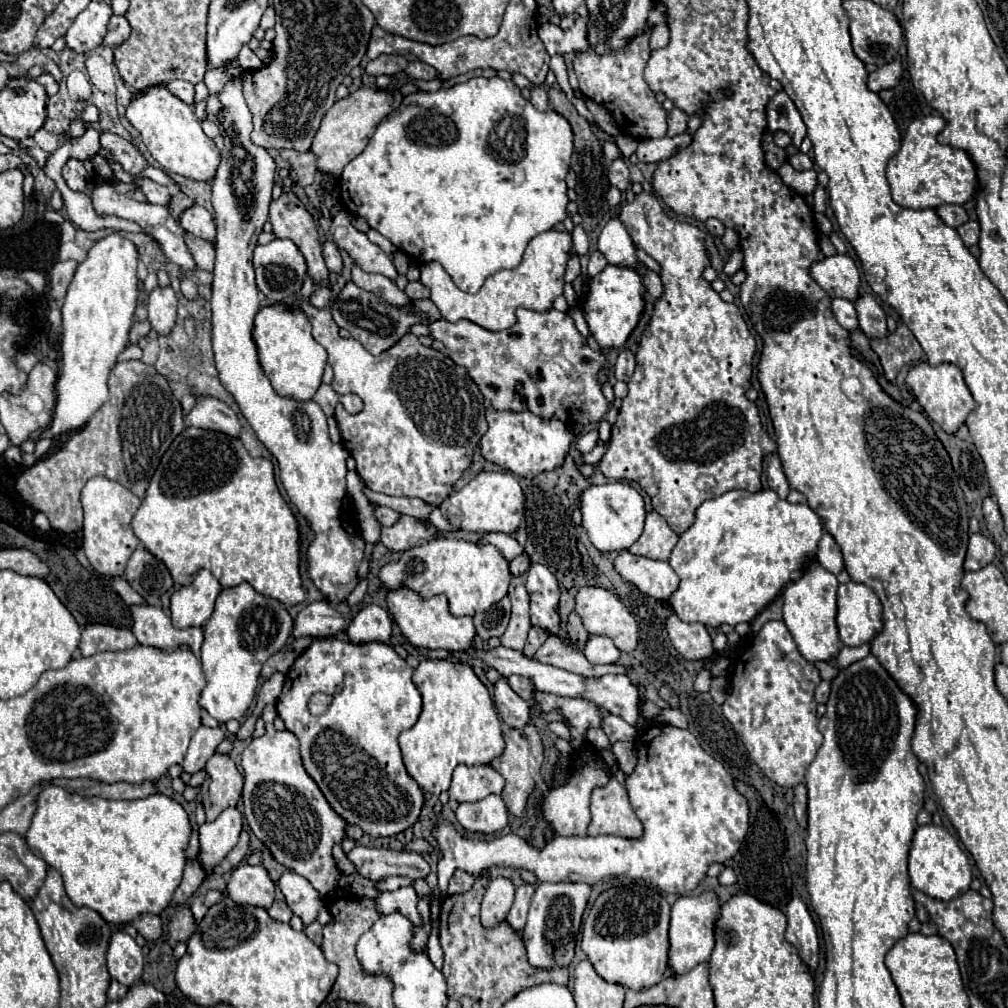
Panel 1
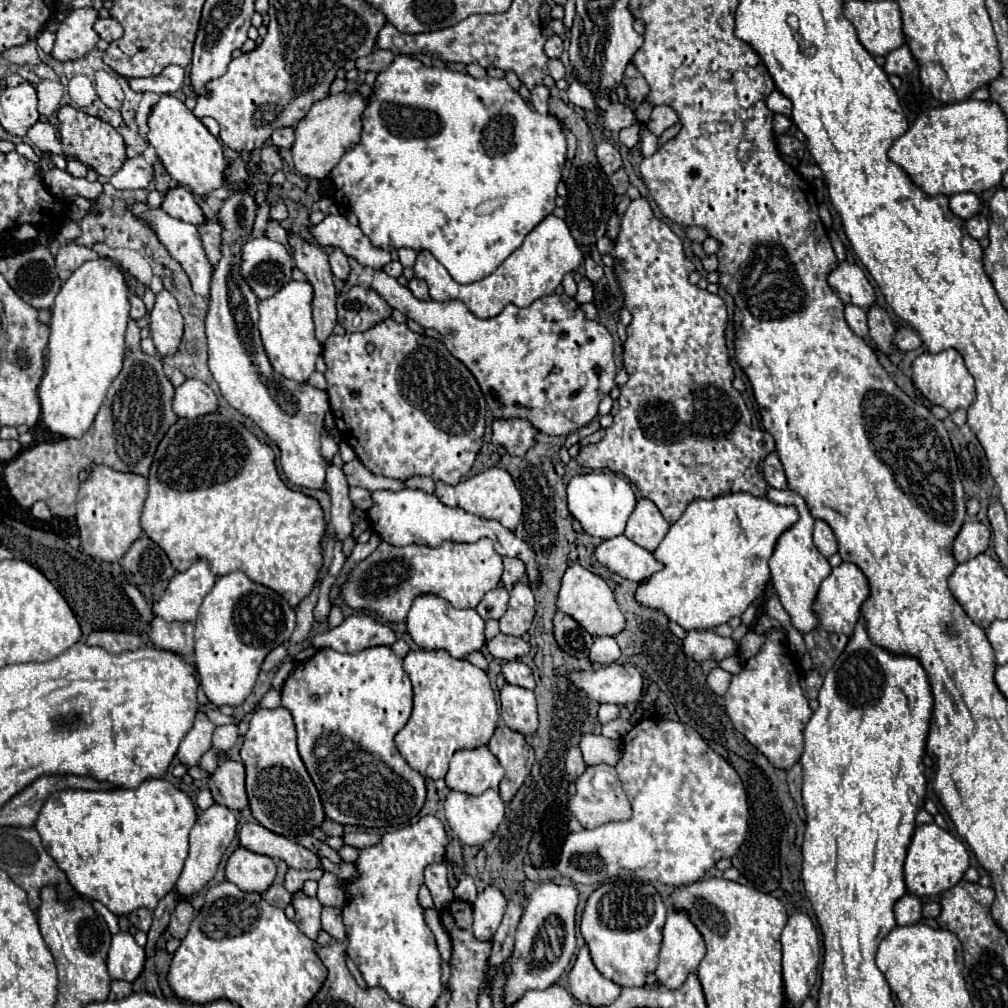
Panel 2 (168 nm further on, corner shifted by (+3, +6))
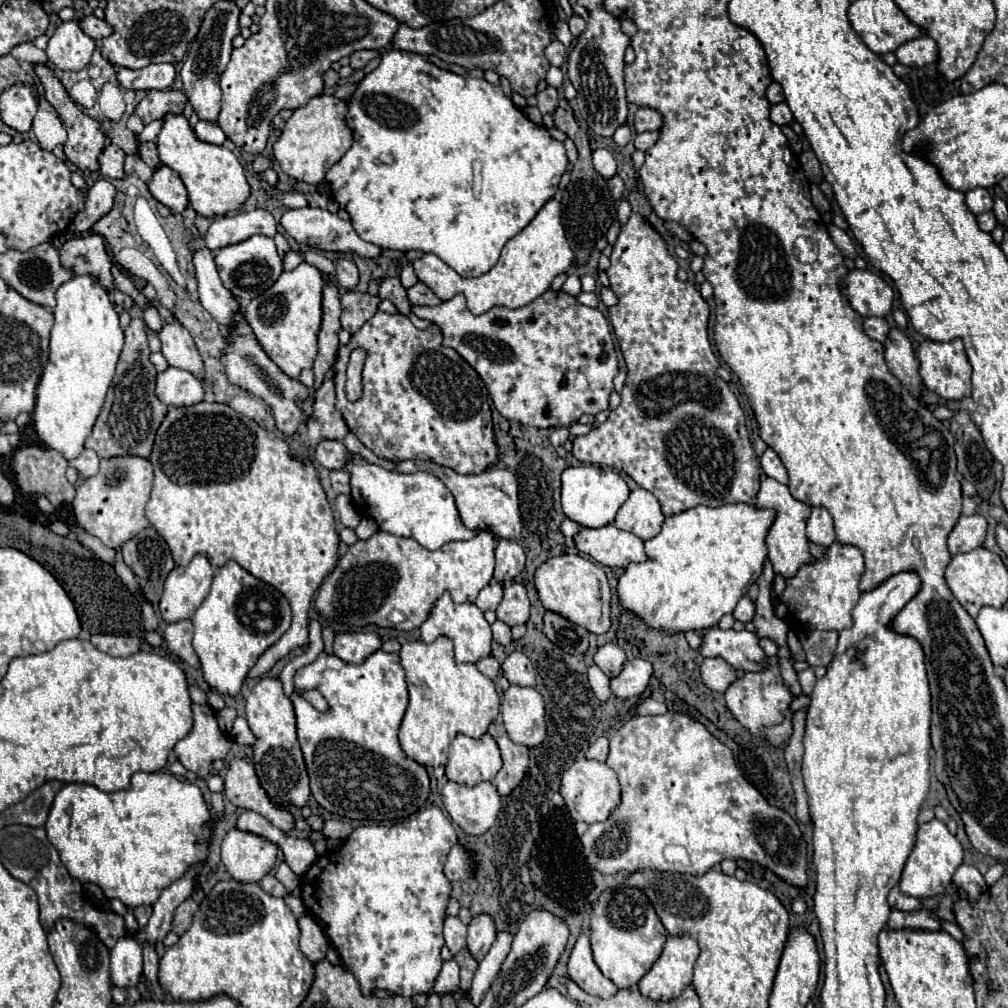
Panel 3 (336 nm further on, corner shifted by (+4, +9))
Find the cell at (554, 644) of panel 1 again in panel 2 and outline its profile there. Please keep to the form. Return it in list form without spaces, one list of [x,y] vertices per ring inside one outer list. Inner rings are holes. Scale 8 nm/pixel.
[[[499,633],[491,641],[487,641],[487,649],[495,659],[513,661],[513,659],[521,659],[523,655],[527,655],[531,647],[521,637],[509,637],[509,635]]]

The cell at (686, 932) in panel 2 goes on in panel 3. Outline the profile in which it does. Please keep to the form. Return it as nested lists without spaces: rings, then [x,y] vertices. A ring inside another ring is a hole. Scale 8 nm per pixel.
[[[668,936],[662,956],[638,982],[638,992],[654,1002],[668,1002],[678,998],[692,982],[692,970],[698,954],[700,948],[690,936]]]

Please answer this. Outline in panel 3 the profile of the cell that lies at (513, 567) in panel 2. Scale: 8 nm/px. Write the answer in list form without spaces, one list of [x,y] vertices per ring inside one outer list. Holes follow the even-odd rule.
[[[498,540],[496,544],[496,570],[494,578],[500,584],[510,582],[514,576],[518,576],[524,570],[524,550],[514,540]]]

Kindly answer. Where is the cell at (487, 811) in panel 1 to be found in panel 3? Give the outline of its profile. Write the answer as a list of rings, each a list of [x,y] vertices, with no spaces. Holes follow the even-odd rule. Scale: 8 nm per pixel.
[[[448,782],[442,790],[442,800],[450,818],[466,834],[486,832],[502,808],[502,798],[492,782],[482,782],[472,788]]]

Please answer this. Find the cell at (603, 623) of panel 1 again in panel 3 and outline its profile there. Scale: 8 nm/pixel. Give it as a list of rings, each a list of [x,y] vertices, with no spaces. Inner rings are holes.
[[[580,554],[548,558],[536,568],[534,586],[546,610],[560,614],[562,618],[586,628],[592,634],[604,634],[610,628],[610,586],[604,570],[590,558]]]

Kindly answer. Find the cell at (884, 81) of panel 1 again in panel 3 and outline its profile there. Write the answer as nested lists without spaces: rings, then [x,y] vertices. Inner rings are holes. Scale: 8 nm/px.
[[[924,34],[916,40],[902,44],[896,50],[896,58],[900,64],[906,64],[906,66],[926,66],[938,60],[938,44]]]

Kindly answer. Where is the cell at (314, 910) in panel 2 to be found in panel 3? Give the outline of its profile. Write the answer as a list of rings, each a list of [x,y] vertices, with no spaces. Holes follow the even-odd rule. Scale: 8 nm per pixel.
[[[304,914],[298,920],[298,926],[300,926],[300,950],[304,952],[304,956],[312,964],[324,960],[328,952],[328,940],[322,926],[310,914]]]

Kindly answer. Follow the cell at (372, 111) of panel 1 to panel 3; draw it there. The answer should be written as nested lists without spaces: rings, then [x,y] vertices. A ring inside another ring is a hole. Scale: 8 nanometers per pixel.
[[[328,94],[314,96],[306,106],[296,108],[284,124],[280,138],[274,142],[274,160],[278,160],[282,172],[300,182],[320,184],[328,168],[352,146],[352,132],[344,124],[344,114],[346,102]]]

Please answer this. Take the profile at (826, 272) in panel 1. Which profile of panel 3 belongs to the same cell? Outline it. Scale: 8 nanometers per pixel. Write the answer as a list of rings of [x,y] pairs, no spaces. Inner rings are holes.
[[[852,270],[842,280],[842,292],[846,294],[852,308],[868,318],[868,316],[888,316],[892,310],[894,290],[888,286],[878,274],[870,270]]]

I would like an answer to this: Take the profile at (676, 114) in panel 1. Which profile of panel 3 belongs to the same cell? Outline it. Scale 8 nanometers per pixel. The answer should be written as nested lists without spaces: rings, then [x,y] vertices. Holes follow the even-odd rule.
[[[638,108],[638,112],[634,114],[634,130],[636,132],[660,130],[660,126],[662,126],[662,116],[652,108]]]

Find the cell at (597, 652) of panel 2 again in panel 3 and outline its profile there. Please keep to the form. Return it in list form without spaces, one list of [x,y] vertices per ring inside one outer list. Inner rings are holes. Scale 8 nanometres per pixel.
[[[604,644],[598,648],[594,656],[594,664],[608,676],[614,678],[622,672],[622,666],[626,662],[626,654],[618,644]]]

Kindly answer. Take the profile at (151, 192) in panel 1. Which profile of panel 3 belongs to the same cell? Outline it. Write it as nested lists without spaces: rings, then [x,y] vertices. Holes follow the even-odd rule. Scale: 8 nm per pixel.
[[[108,144],[102,154],[98,156],[98,164],[100,164],[100,172],[104,176],[108,176],[110,180],[120,180],[124,178],[122,172],[122,164],[124,164],[124,152],[116,146],[116,144]]]

